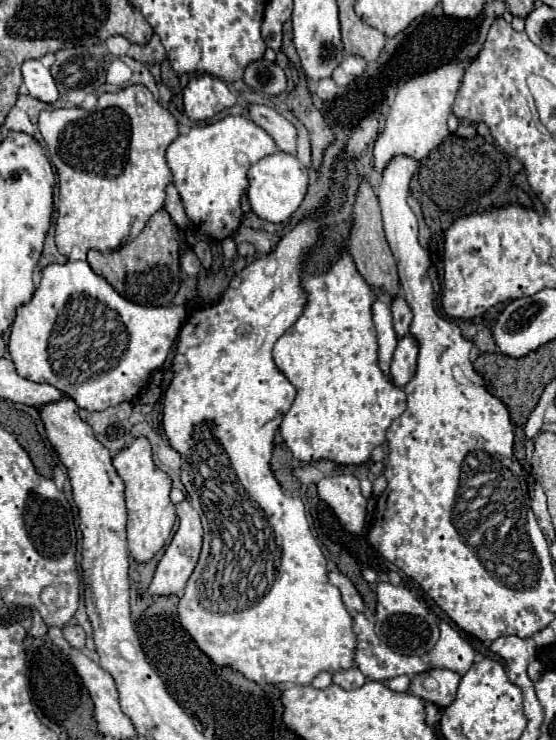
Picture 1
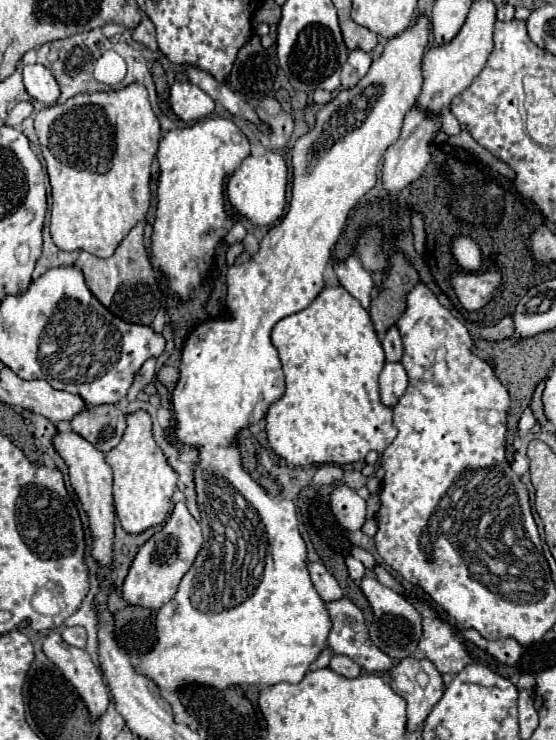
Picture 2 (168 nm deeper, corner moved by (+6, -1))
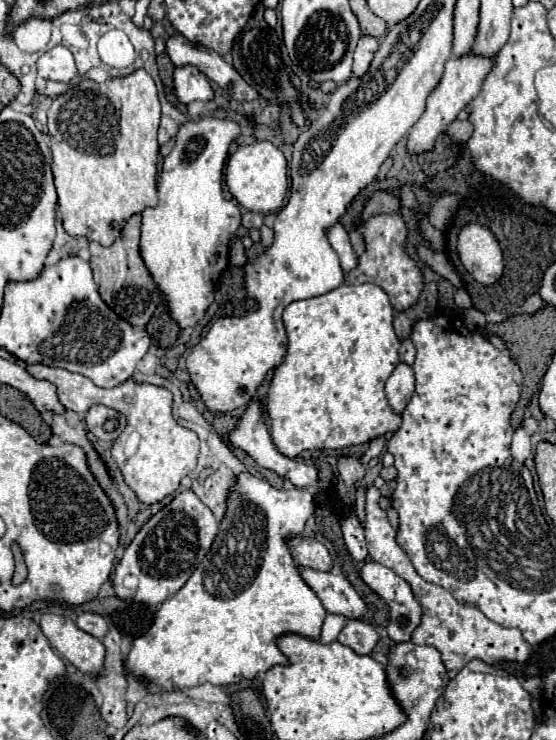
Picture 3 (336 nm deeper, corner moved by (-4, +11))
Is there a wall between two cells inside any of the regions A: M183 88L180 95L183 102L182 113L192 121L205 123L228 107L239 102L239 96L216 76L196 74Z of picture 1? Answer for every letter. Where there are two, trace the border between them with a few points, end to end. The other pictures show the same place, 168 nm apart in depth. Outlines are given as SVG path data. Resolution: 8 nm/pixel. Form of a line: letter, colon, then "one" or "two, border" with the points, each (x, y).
A: one

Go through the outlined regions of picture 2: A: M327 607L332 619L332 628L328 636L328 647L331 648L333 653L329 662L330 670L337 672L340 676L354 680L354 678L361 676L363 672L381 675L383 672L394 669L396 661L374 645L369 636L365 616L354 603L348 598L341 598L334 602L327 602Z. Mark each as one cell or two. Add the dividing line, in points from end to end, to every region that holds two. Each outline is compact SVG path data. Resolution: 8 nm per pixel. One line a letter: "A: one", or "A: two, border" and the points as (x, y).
A: two, border (333, 655), (336, 653), (347, 655), (364, 671)

